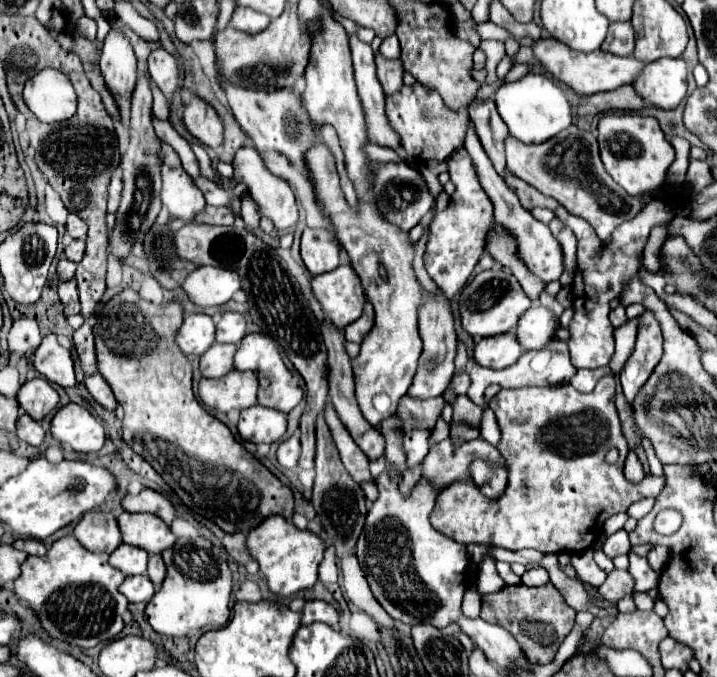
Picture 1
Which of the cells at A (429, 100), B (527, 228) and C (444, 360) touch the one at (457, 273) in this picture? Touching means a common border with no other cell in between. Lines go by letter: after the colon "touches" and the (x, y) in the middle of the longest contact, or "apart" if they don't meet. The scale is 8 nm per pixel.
A: touches (453, 152)
B: touches (481, 184)
C: touches (445, 293)

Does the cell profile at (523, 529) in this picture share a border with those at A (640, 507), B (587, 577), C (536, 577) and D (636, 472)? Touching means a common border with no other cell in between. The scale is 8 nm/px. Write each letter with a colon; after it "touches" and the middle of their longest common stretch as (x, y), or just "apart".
A: touches (639, 500)
B: touches (582, 551)
C: apart
D: touches (629, 479)

